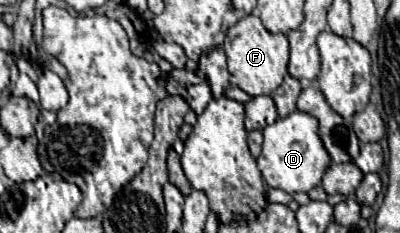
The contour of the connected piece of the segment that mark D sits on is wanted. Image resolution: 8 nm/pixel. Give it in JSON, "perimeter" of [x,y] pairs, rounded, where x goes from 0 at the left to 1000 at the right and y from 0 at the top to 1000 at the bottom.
{"perimeter":[[[733,476],[728,494],[693,511],[683,536],[658,554],[658,648],[643,682],[643,717],[658,751],[663,794],[683,811],[703,811],[718,828],[773,820],[803,785],[808,742],[818,734],[828,674],[808,631],[798,579],[798,519],[758,476]]]}

